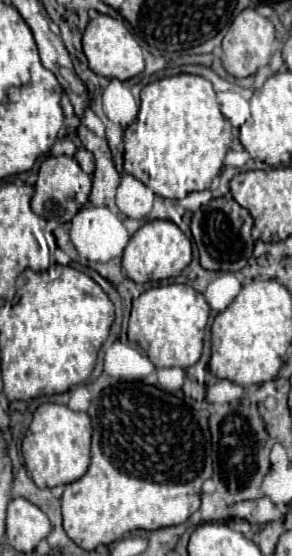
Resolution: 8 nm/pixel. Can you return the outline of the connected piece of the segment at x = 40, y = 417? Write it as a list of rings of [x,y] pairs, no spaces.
[[[43,403],[33,413],[33,421],[21,443],[21,453],[35,485],[55,487],[73,483],[85,475],[91,461],[89,445],[91,445],[91,421],[87,413],[71,411],[67,405]]]

